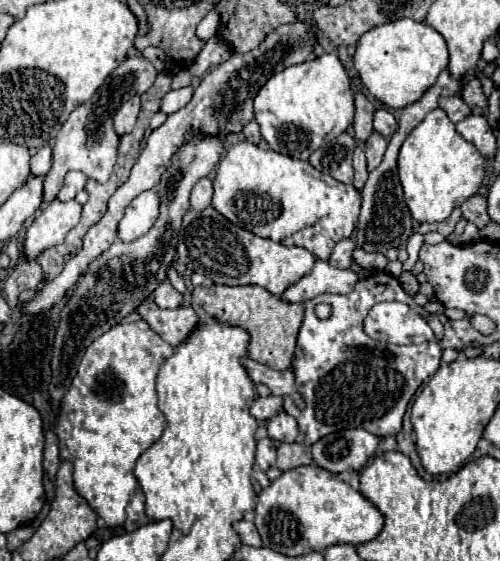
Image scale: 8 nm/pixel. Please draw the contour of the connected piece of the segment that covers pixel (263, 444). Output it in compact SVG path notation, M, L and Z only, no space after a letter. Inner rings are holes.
M259 439L255 453L255 469L267 471L273 465L275 465L275 443L271 439Z

